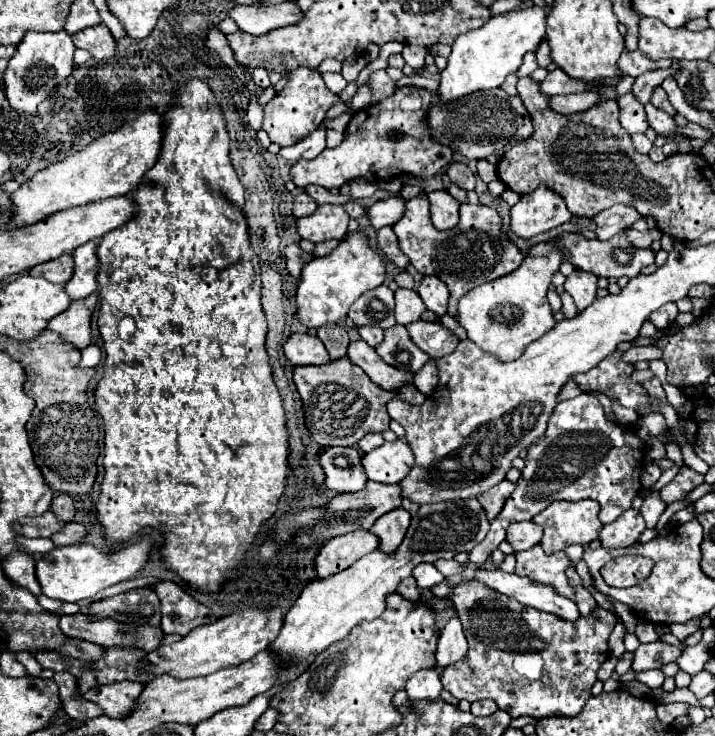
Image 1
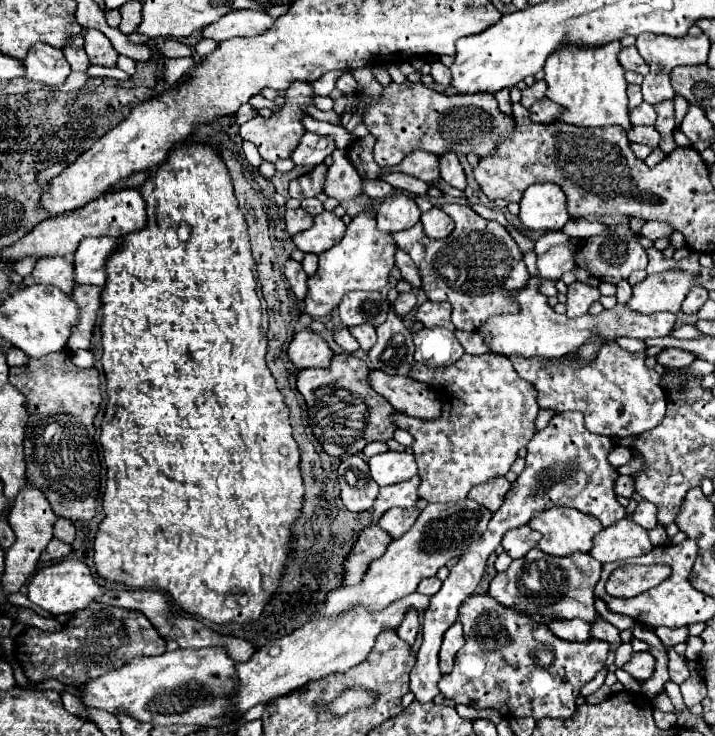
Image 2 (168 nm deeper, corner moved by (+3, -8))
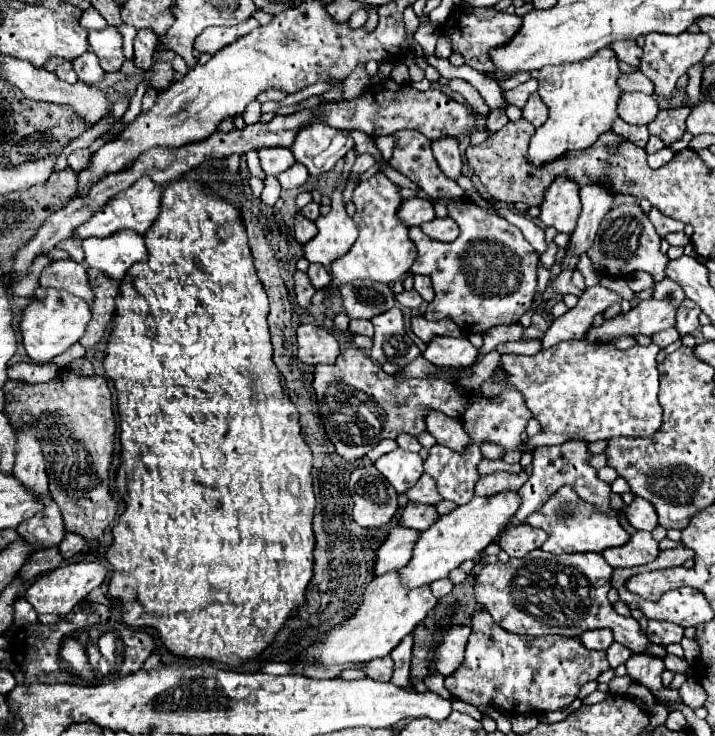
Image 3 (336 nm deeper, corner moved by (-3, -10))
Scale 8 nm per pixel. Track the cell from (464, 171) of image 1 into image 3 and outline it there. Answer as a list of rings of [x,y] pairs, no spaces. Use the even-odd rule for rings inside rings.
[[[441,138],[433,144],[433,156],[439,164],[439,168],[443,170],[443,174],[451,180],[459,180],[461,176],[461,154],[457,148],[457,140],[455,138]]]

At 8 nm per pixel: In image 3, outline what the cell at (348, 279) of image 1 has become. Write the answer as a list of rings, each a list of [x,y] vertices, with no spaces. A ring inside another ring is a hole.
[[[377,172],[373,178],[361,182],[353,192],[353,202],[357,208],[353,220],[359,228],[359,236],[347,254],[343,254],[341,258],[331,262],[331,266],[329,266],[331,284],[327,286],[327,290],[319,290],[313,296],[315,306],[323,304],[329,296],[333,296],[333,292],[339,290],[341,284],[347,284],[353,280],[371,278],[373,282],[389,282],[391,284],[411,270],[411,264],[417,256],[417,248],[407,236],[409,228],[403,226],[403,222],[399,222],[395,218],[395,212],[401,204],[399,186],[395,186],[383,172]]]

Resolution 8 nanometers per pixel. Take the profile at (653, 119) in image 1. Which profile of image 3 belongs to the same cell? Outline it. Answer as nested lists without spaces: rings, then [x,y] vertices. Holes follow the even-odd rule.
[[[623,94],[617,106],[619,118],[629,122],[629,124],[649,124],[655,120],[659,106],[655,106],[655,98],[647,96],[647,94]]]

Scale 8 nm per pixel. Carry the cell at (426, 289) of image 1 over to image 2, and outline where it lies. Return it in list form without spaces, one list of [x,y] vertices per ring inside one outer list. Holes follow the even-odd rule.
[[[425,302],[417,308],[415,320],[421,322],[425,328],[433,326],[443,326],[447,330],[455,330],[451,322],[451,308],[445,302]]]

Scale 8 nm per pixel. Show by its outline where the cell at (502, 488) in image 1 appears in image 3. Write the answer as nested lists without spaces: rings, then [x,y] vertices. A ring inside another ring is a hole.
[[[493,472],[489,476],[483,476],[475,486],[475,496],[495,496],[501,492],[513,492],[519,490],[527,482],[527,474],[509,474],[509,472]]]

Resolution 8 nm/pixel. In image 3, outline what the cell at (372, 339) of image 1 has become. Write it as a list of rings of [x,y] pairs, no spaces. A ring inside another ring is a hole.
[[[351,320],[349,330],[351,330],[351,334],[363,334],[369,338],[373,338],[373,332],[375,332],[369,320]]]

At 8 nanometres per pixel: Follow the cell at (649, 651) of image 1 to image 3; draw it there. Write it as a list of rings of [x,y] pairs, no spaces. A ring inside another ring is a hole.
[[[631,654],[631,658],[625,662],[625,668],[635,682],[647,686],[649,690],[661,688],[661,674],[665,670],[661,658],[649,654]]]

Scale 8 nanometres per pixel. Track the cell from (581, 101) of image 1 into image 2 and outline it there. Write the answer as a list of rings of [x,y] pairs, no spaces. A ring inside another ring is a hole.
[[[543,98],[543,100],[533,102],[533,106],[529,108],[529,118],[539,124],[551,124],[553,116],[557,116],[557,112],[561,112],[561,110],[551,100]]]

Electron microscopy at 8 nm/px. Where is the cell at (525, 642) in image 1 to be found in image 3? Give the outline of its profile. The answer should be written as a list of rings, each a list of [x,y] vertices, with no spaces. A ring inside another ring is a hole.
[[[483,608],[473,614],[471,628],[465,660],[457,672],[445,678],[445,688],[453,698],[477,708],[493,706],[509,716],[565,710],[577,698],[583,684],[597,680],[609,670],[607,654],[603,650],[587,650],[579,638],[527,638],[511,634],[497,626]]]

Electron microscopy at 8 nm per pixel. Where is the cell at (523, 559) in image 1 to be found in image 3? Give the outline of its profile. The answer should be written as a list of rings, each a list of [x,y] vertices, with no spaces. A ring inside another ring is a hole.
[[[541,548],[507,564],[483,566],[475,582],[475,600],[485,606],[493,620],[509,632],[525,636],[579,636],[585,630],[609,628],[613,638],[631,652],[645,652],[649,640],[641,634],[635,618],[619,616],[607,600],[613,568],[601,554],[547,554]]]

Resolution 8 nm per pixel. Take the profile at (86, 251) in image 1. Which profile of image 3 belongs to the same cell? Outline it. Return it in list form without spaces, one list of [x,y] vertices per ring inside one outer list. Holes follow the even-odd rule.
[[[131,230],[117,232],[109,238],[85,238],[83,250],[89,268],[97,268],[115,280],[121,280],[135,262],[147,260],[143,236]]]

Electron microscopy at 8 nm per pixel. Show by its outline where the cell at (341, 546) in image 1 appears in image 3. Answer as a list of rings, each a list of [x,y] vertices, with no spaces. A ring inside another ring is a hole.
[[[403,526],[391,528],[387,538],[377,548],[377,554],[375,554],[375,566],[373,566],[375,578],[379,578],[391,570],[403,568],[411,560],[411,550],[413,550],[413,544],[417,542],[417,538],[419,538],[417,530],[403,528]]]

